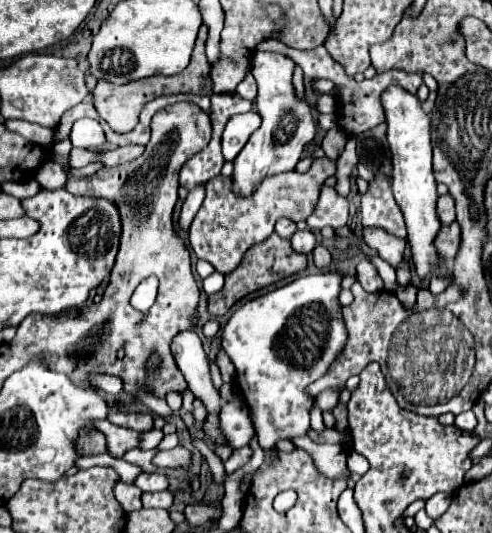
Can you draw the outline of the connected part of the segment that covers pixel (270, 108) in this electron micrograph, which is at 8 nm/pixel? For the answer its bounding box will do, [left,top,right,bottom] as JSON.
[233,52,317,196]

